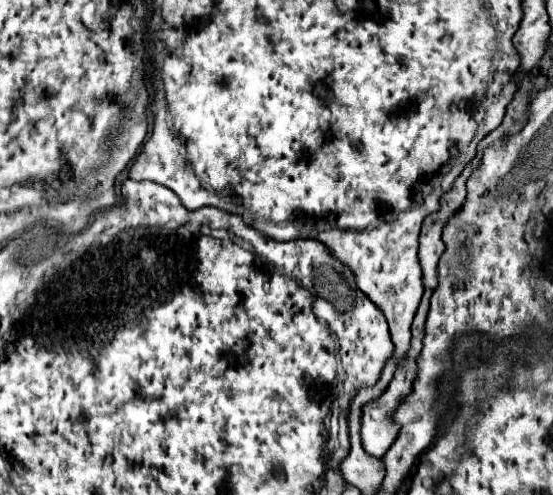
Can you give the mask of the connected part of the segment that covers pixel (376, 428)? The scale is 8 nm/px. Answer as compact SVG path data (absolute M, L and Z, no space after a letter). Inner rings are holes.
M425 290L423 298L421 298L421 304L417 308L417 314L415 314L415 320L413 320L413 326L411 326L411 348L407 352L407 358L405 362L401 364L401 368L395 372L395 378L391 380L389 388L385 390L385 394L373 402L369 402L365 408L363 408L363 426L361 426L361 438L363 438L363 446L365 450L371 454L371 456L377 456L377 458L383 458L383 454L389 450L389 446L395 442L399 430L397 430L397 424L393 422L393 410L401 404L401 398L405 398L405 394L409 394L409 390L413 390L413 378L417 378L417 354L421 354L421 338L425 334L425 318L427 318L427 312L429 312L429 298L431 298L431 292L433 290Z

